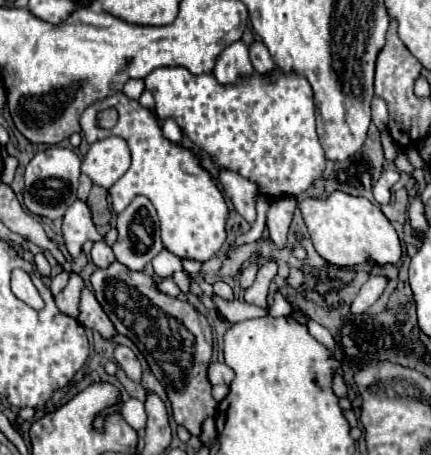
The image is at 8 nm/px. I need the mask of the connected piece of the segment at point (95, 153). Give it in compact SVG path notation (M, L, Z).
M106 137L86 153L82 161L82 173L92 179L94 185L112 187L130 167L130 149L124 139Z

